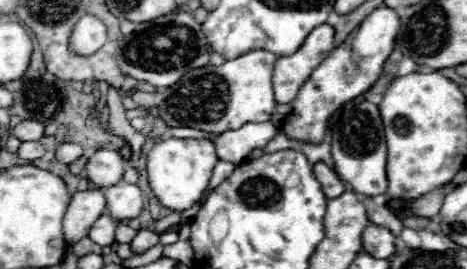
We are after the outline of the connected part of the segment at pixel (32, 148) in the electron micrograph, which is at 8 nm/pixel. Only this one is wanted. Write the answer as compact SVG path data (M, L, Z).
M22 142L18 148L18 156L32 162L32 160L44 156L44 146L40 142Z

